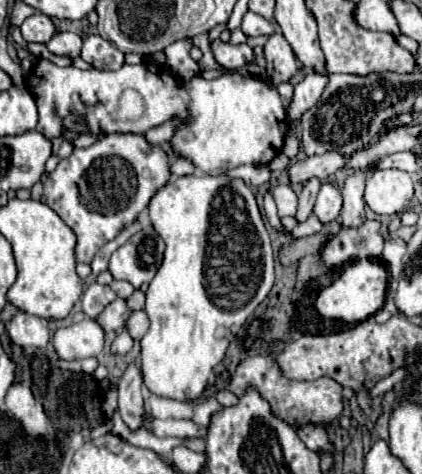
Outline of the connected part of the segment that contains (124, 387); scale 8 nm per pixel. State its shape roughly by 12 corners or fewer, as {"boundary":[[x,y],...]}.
{"boundary":[[141,369],[119,379],[119,413],[131,431],[145,421]]}

